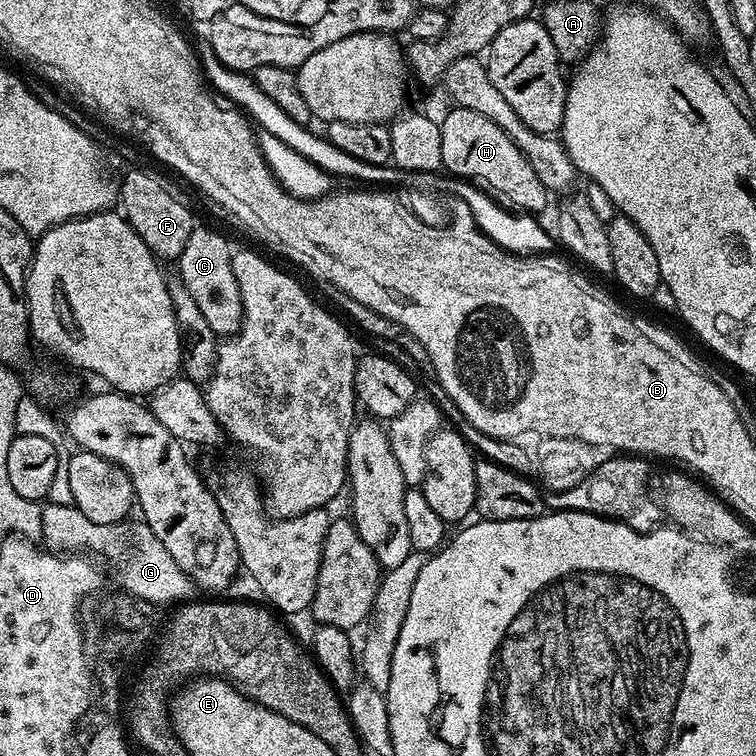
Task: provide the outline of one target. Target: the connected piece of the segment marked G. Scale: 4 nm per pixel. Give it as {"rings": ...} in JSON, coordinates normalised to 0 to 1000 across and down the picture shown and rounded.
{"rings":[[[69,664],[56,671],[56,714],[60,724],[73,730],[115,730],[148,741],[156,751],[159,770],[165,784],[221,802],[245,795],[254,782],[254,771],[220,728],[208,708],[189,688],[168,688],[156,692],[123,690],[99,668],[79,668]]]}

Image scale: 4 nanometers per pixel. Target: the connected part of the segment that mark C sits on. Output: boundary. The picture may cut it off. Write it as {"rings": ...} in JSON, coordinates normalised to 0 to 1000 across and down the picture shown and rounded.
{"rings":[[[259,299],[235,345],[238,374],[246,378],[262,410],[267,410],[267,421],[272,421],[278,437],[291,447],[311,446],[323,419],[320,392],[307,356],[308,337],[310,328],[302,324],[302,317],[294,308],[284,307],[280,302]]]}

